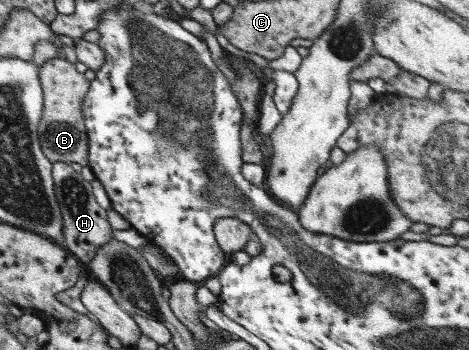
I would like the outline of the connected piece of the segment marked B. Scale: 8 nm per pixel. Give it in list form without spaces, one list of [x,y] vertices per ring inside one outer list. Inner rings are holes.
[[[61,57],[48,59],[40,66],[43,90],[43,113],[38,126],[39,141],[46,158],[53,163],[77,162],[89,164],[89,138],[82,114],[82,103],[89,91],[89,80],[78,72],[75,65]]]

